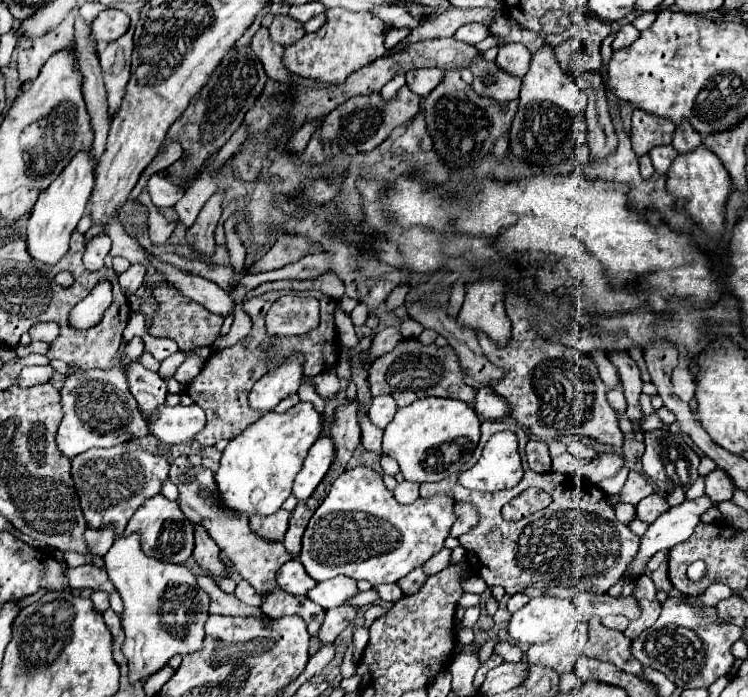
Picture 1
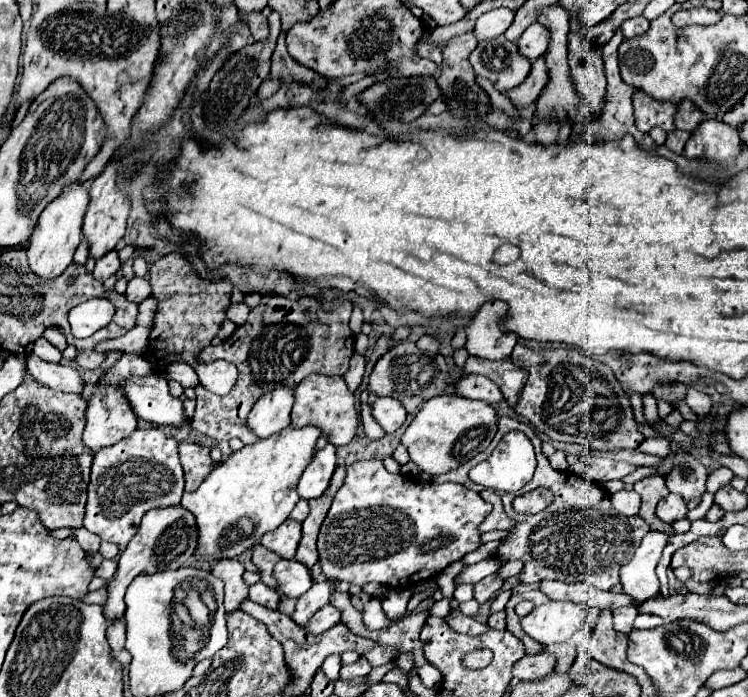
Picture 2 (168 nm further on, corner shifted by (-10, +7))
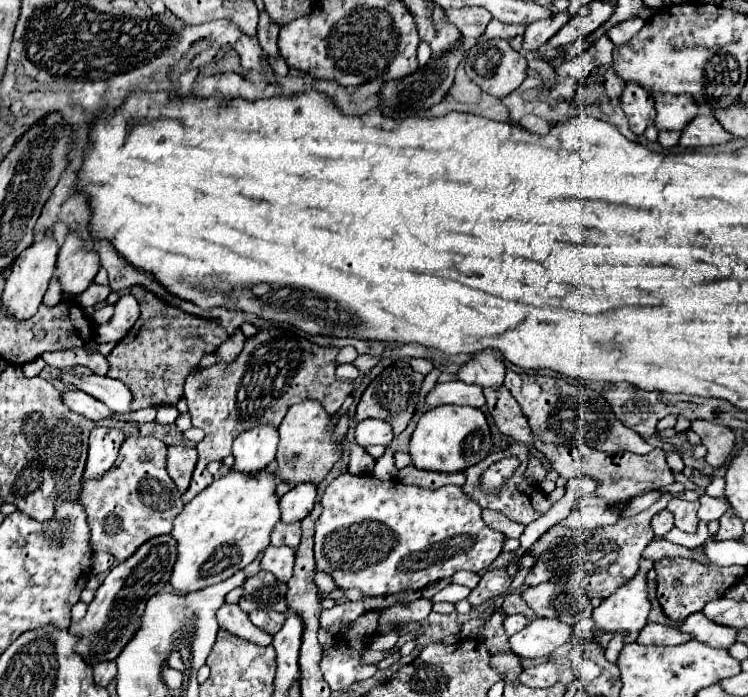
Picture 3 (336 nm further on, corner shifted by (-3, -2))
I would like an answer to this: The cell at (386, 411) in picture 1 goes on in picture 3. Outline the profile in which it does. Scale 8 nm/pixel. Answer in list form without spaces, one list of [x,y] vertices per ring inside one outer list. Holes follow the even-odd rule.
[[[366,418],[356,426],[356,442],[360,446],[368,444],[388,446],[392,438],[394,438],[392,426],[388,426],[388,422],[382,422],[378,418]]]

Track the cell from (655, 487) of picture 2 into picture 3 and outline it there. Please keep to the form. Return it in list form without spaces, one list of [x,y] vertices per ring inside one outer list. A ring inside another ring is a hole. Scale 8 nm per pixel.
[[[662,538],[652,540],[648,544],[648,550],[644,550],[644,556],[652,558],[652,560],[658,560],[658,558],[664,558],[664,556],[688,556],[688,559],[696,560],[702,564],[711,564],[706,555],[694,554],[690,549],[684,548],[684,546],[672,544],[672,542],[662,540]]]

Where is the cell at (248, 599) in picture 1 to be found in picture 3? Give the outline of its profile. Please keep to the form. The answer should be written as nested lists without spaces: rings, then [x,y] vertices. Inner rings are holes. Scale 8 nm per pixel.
[[[252,610],[250,620],[260,630],[264,630],[268,634],[276,634],[284,624],[286,614],[284,612],[274,612],[274,610]]]

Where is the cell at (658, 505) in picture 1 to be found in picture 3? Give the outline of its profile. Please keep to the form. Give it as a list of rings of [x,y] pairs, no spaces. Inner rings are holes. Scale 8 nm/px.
[[[660,510],[654,518],[652,518],[652,530],[656,536],[664,536],[666,532],[670,532],[674,526],[672,522],[672,512],[670,510]]]

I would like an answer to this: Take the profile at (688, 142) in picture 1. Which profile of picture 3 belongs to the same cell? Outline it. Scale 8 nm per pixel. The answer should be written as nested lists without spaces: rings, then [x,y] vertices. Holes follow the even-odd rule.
[[[652,94],[656,100],[656,128],[658,130],[684,130],[688,122],[698,116],[698,106],[688,94]]]

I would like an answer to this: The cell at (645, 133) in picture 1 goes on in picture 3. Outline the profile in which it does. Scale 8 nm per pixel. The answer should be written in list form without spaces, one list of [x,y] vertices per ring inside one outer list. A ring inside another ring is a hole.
[[[628,84],[622,92],[622,110],[628,116],[630,130],[640,136],[648,126],[654,124],[656,118],[656,108],[654,108],[654,98],[650,92],[636,84]]]

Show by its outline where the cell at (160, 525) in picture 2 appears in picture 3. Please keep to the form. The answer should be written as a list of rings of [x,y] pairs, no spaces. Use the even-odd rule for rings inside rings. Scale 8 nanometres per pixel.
[[[172,534],[154,536],[144,542],[128,560],[114,566],[100,588],[96,590],[94,600],[88,604],[88,612],[80,622],[74,622],[70,628],[74,634],[80,634],[82,640],[76,646],[76,652],[84,656],[86,662],[98,664],[104,660],[114,660],[120,650],[126,646],[128,638],[140,626],[140,614],[144,610],[144,602],[164,590],[170,580],[172,568],[176,562],[176,540]]]

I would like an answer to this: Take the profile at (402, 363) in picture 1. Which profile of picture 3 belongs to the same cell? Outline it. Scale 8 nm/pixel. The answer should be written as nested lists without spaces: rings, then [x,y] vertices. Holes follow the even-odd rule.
[[[400,360],[400,362],[394,362],[392,366],[386,366],[364,390],[360,404],[356,408],[356,420],[360,422],[364,418],[380,418],[380,420],[388,422],[394,428],[394,434],[398,436],[408,426],[408,422],[418,406],[422,382],[424,382],[424,374],[414,372],[406,360]]]

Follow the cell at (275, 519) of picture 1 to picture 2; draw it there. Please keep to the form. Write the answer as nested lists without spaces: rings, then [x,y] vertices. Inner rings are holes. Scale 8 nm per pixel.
[[[287,519],[273,533],[263,535],[261,545],[271,549],[273,553],[277,553],[283,559],[295,559],[299,541],[301,541],[301,523]]]

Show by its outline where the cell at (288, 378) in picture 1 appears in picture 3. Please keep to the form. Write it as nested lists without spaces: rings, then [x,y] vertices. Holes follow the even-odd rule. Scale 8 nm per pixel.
[[[258,424],[252,430],[246,430],[240,434],[240,438],[234,440],[234,466],[240,472],[256,472],[262,468],[268,468],[274,462],[276,446],[278,446],[278,430],[272,424]]]

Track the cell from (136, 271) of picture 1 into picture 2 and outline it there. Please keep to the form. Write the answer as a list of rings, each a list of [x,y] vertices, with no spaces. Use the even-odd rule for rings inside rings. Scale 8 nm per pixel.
[[[131,279],[129,281],[129,285],[127,285],[127,301],[131,301],[131,303],[141,303],[141,301],[145,301],[149,295],[151,295],[151,285],[149,285],[149,281],[147,279]]]

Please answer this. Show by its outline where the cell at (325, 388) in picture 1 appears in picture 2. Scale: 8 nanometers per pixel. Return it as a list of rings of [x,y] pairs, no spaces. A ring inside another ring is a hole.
[[[323,375],[305,377],[295,389],[291,425],[293,427],[313,425],[313,427],[321,429],[321,435],[325,435],[331,445],[335,445],[335,447],[349,445],[349,441],[357,433],[359,413],[355,409],[355,397],[349,393],[347,383],[341,377],[323,377]]]

